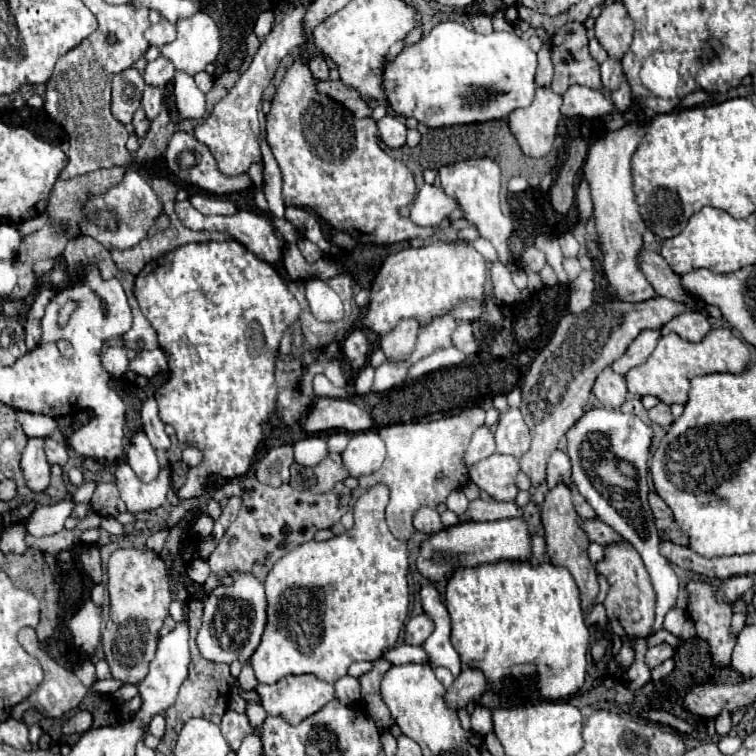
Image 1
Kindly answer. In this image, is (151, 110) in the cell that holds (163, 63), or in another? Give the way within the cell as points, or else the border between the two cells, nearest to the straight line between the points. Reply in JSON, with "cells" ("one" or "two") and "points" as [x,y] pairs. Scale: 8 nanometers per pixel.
{"cells":"two","points":[[146,84],[164,87]]}

